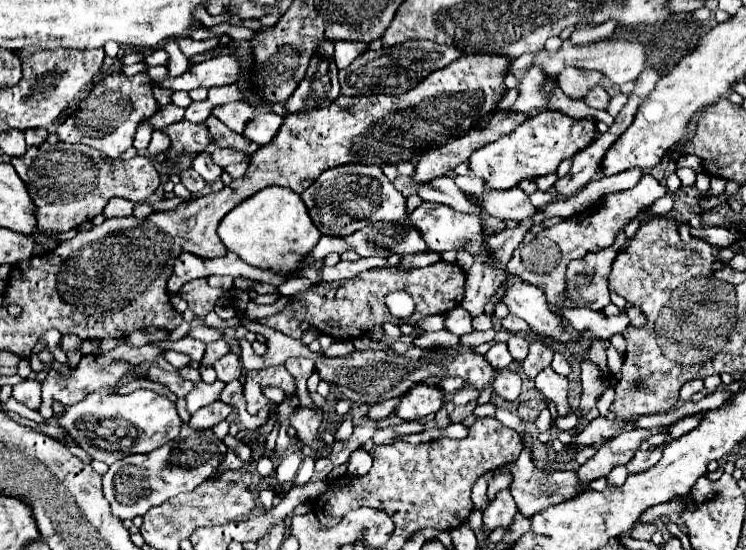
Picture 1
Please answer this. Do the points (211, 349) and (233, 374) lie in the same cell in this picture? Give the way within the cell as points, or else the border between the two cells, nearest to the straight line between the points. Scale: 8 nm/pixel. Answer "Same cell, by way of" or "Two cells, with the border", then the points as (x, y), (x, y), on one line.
Two cells, with the border (213, 365), (219, 359), (222, 359), (226, 354), (229, 354), (233, 349)

